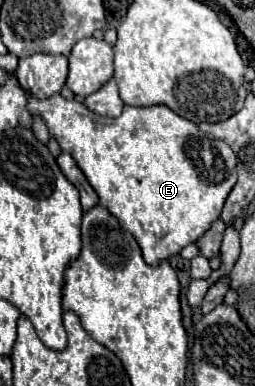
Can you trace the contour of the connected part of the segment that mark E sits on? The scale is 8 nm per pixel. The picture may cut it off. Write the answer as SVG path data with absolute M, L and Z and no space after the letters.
M55 94L49 100L27 96L27 100L29 112L41 114L61 150L69 152L87 176L99 196L99 204L105 206L119 220L119 224L135 236L145 262L151 266L179 254L183 246L201 238L211 222L219 218L223 202L237 182L233 150L223 140L203 134L195 122L177 116L167 106L125 106L119 118L103 118L91 112L85 104L65 100L61 94Z

